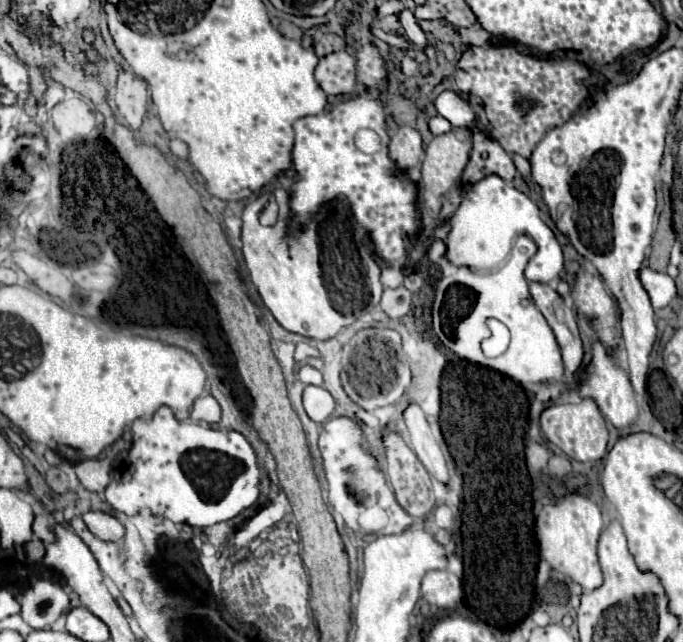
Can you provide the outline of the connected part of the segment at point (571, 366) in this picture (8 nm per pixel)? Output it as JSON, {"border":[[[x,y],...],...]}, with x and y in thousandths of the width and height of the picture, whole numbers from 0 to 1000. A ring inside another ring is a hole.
{"border":[[[775,441],[777,466],[813,516],[827,575],[845,581],[854,569],[854,534],[839,478],[801,441]]]}

